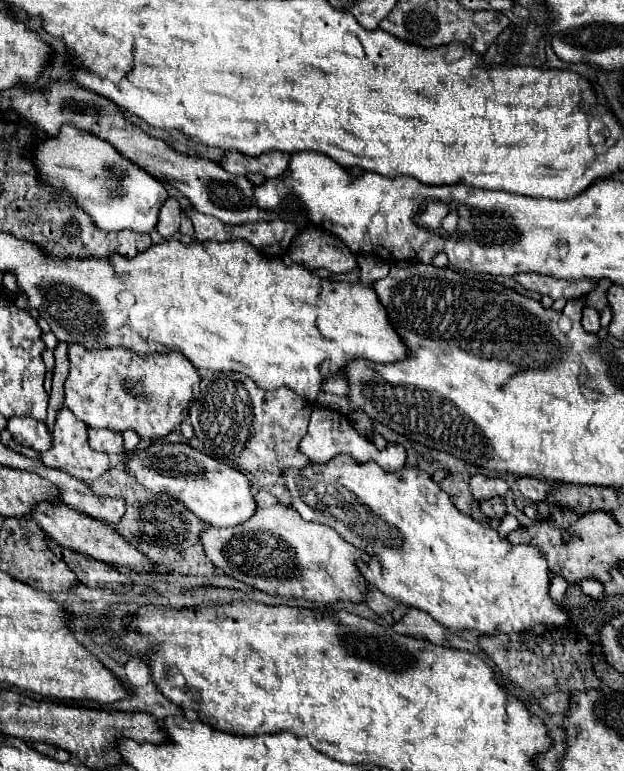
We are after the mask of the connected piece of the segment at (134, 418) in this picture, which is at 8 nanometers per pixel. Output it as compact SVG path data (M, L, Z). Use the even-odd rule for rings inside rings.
M69 343L69 375L65 379L63 407L69 409L77 419L93 429L111 429L111 431L137 431L139 437L165 437L175 427L179 427L189 415L189 405L199 393L199 373L197 369L177 351L169 353L145 353L139 355L131 349L109 347L109 349L87 349L79 343Z

